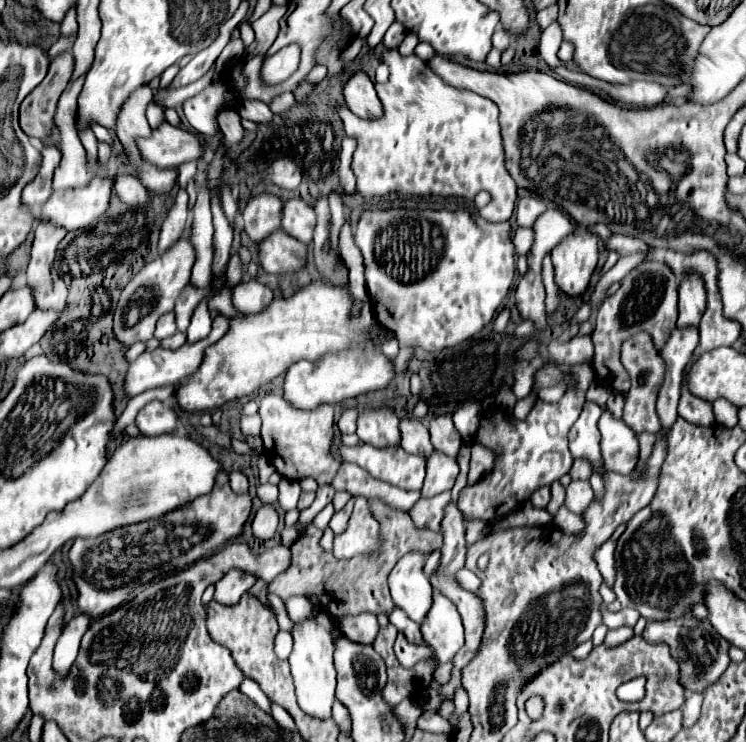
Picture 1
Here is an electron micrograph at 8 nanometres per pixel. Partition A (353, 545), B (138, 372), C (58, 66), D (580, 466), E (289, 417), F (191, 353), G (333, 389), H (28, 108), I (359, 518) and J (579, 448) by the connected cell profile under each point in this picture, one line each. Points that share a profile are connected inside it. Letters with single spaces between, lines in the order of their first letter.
A I
B F
C H
D
E
G
J

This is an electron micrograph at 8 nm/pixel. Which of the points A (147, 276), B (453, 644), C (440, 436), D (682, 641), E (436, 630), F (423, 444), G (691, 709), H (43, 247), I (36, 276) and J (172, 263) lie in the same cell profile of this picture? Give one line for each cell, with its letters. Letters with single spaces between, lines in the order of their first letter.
A J
B E
C
D
F
G
H I

